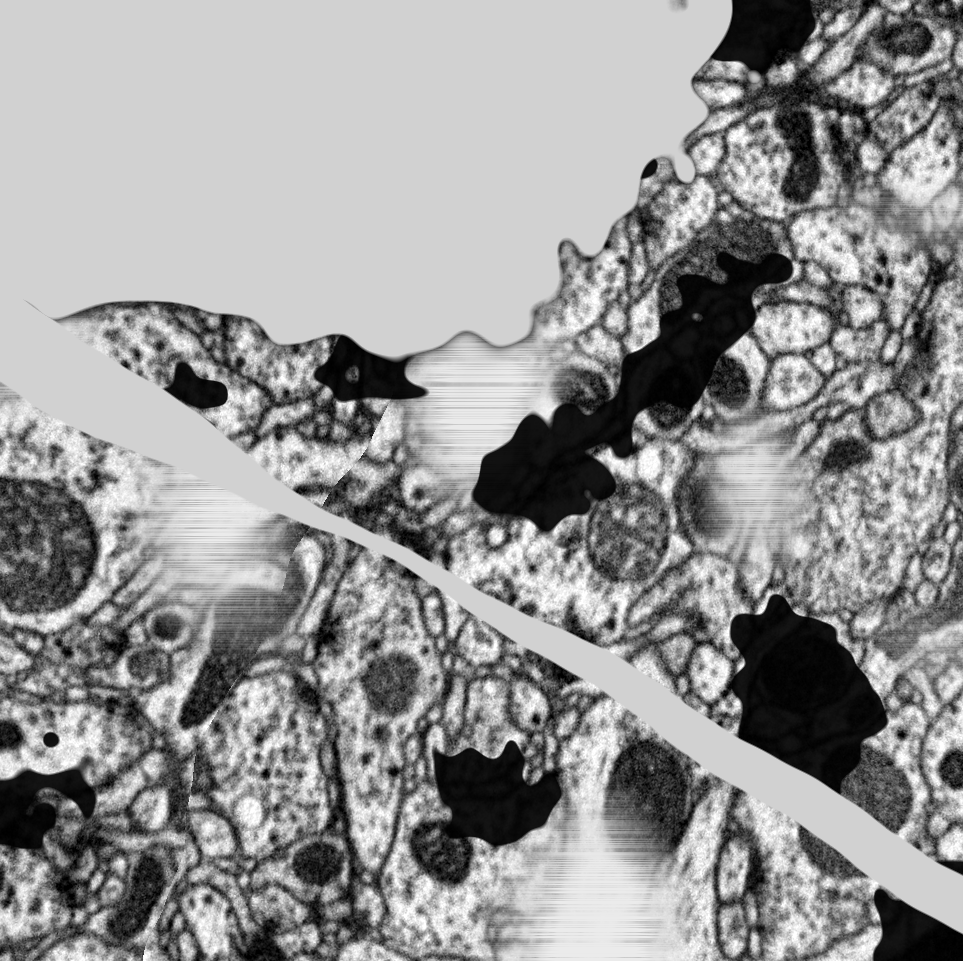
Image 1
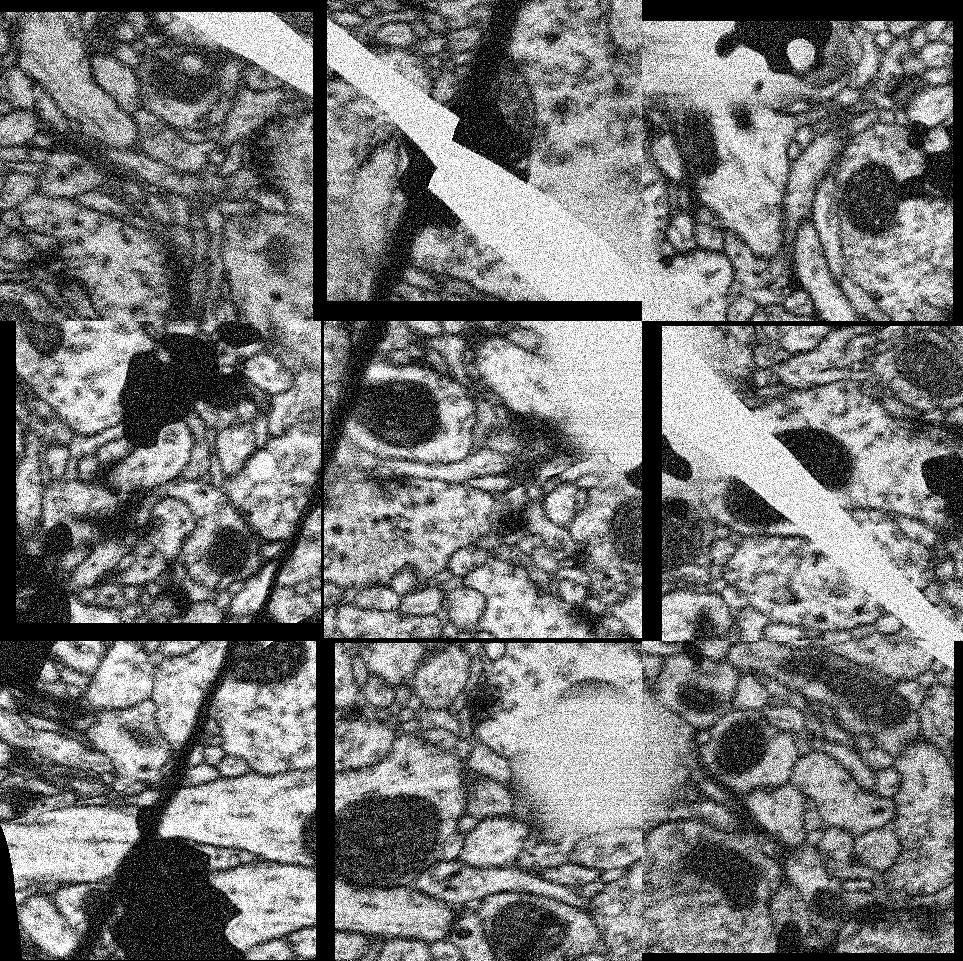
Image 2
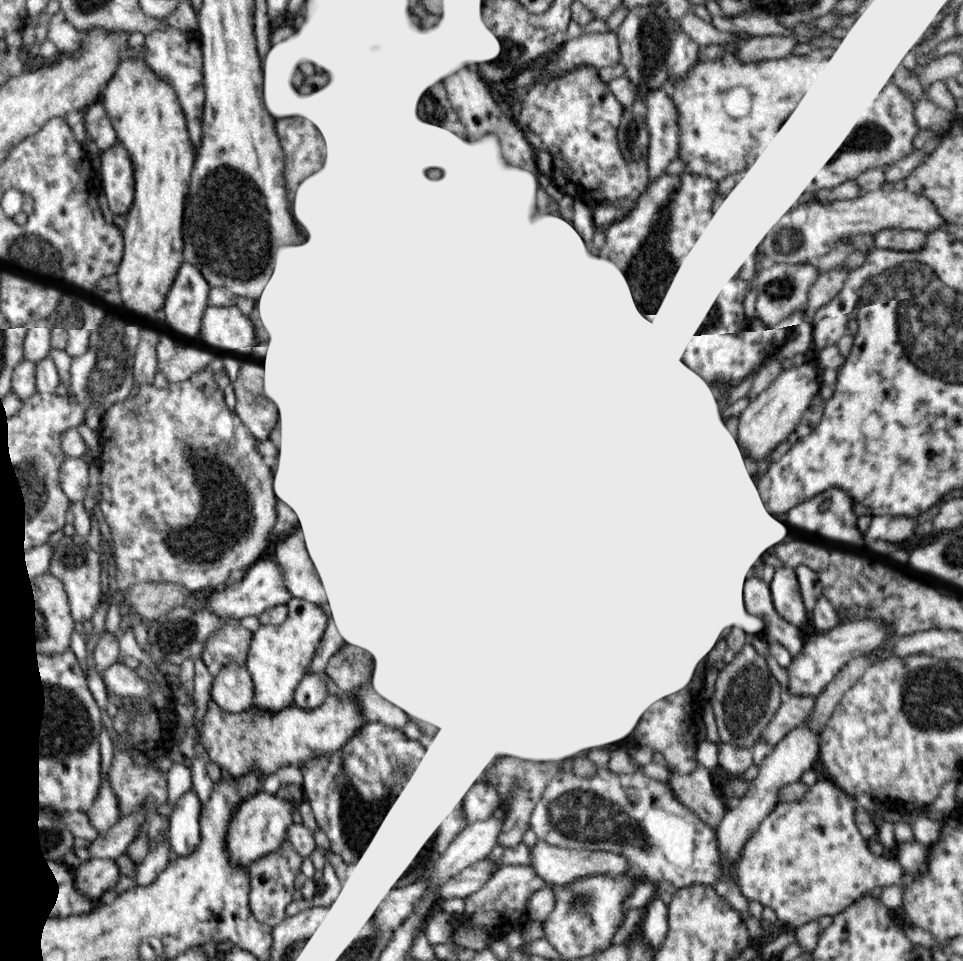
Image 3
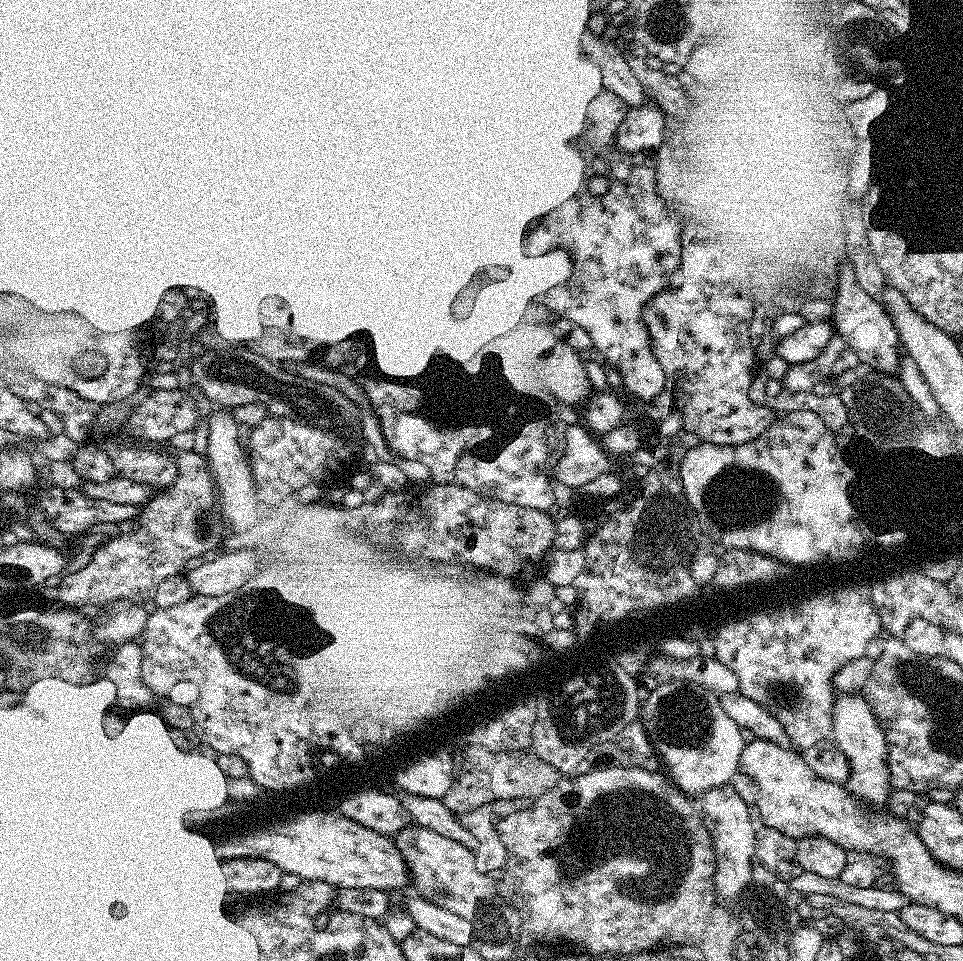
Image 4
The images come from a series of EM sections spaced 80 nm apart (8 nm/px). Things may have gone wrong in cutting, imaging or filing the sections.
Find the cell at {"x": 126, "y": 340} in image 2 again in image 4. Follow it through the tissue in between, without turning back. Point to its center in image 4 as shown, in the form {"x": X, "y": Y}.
{"x": 77, "y": 323}

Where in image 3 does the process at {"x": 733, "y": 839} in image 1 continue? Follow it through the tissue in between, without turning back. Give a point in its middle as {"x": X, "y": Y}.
{"x": 116, "y": 171}

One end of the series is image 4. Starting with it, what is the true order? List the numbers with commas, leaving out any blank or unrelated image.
4, 3, 2, 1

